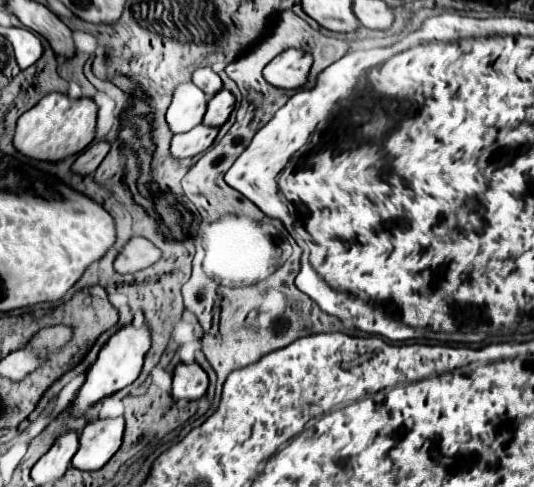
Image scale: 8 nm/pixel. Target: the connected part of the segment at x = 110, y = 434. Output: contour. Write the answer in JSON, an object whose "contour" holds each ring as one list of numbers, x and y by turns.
{"contour":[[124,417,90,421,80,435,80,449,72,457,72,465,82,471,96,471,120,449,124,433]]}

